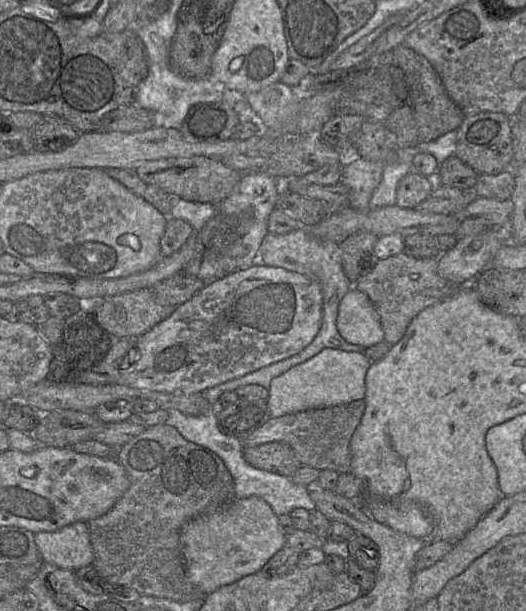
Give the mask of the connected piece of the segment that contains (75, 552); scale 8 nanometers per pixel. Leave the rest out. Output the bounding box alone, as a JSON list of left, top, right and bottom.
[34,522,93,570]

